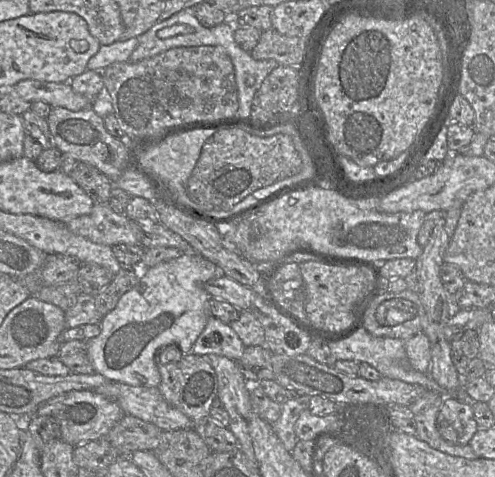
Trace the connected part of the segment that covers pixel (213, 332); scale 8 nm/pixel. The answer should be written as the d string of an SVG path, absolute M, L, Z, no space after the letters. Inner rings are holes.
M209 316L204 330L194 343L192 353L199 356L216 354L237 361L245 348L230 324Z

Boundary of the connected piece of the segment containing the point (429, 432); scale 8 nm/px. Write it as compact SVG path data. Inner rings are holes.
M427 390L409 406L415 420L416 436L433 449L448 455L470 460L479 458L469 444L463 446L450 444L439 434L436 419L444 398L438 391Z

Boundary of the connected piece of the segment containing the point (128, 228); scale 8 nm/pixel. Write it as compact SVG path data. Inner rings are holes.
M94 203L89 214L64 224L72 233L94 243L110 247L118 243L142 245L142 232L135 221L114 212L107 204Z

